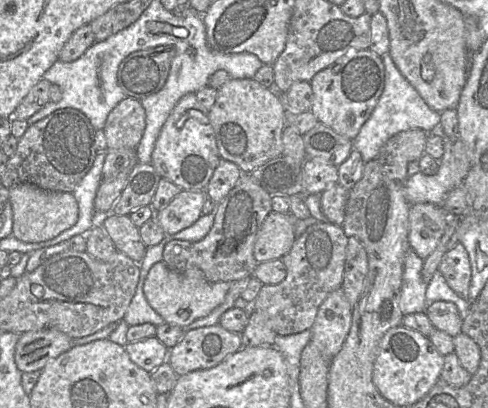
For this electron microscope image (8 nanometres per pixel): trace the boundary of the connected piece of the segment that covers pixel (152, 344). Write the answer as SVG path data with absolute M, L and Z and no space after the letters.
M156 336L128 342L125 349L132 362L149 373L167 360L170 350Z

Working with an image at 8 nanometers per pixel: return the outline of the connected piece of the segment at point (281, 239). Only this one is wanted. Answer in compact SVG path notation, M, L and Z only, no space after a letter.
M270 212L257 233L254 257L258 263L281 259L287 254L295 239L297 218L290 212Z

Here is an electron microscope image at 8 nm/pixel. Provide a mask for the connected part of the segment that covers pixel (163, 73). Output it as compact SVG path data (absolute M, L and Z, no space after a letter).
M163 45L131 54L118 68L120 88L138 100L157 93L166 83L174 57L175 49Z

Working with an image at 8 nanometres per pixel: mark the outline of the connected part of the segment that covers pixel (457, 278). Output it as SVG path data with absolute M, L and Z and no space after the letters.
M460 242L445 254L438 266L438 271L459 297L468 300L471 265L468 253Z

